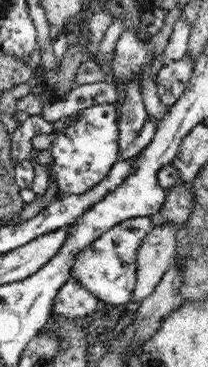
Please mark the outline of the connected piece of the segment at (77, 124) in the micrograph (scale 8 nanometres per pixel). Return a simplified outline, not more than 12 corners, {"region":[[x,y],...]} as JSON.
{"region":[[119,103],[51,134],[58,196],[81,195],[120,159]]}

